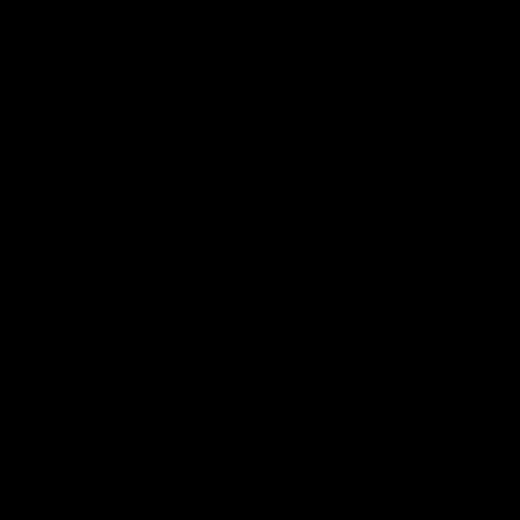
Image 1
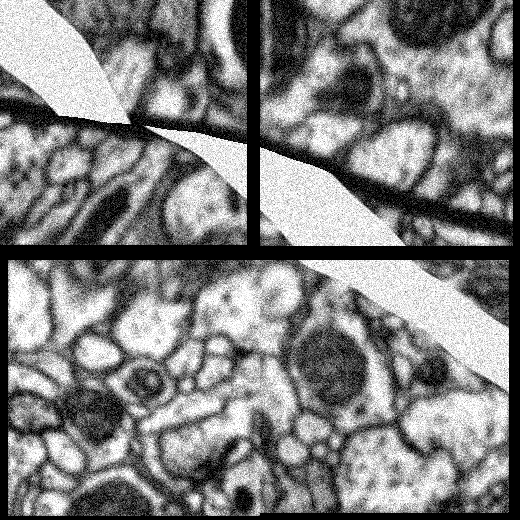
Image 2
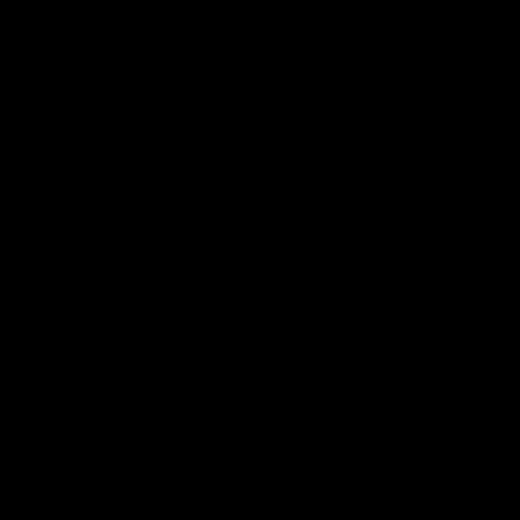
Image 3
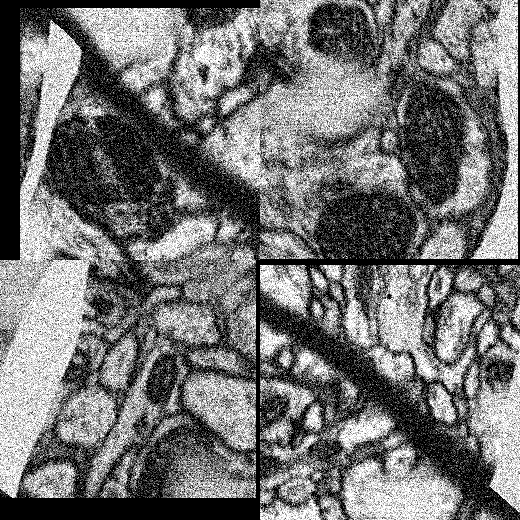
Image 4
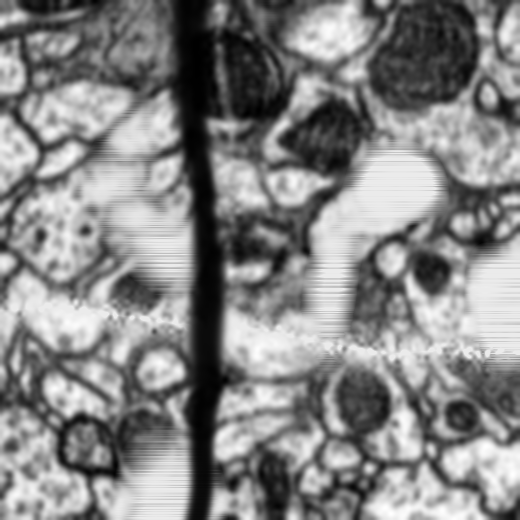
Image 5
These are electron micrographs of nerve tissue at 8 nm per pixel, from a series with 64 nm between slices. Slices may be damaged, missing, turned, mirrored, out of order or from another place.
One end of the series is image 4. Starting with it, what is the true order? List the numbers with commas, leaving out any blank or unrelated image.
4, 5, 2

